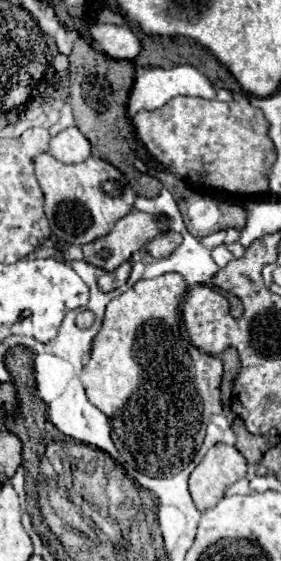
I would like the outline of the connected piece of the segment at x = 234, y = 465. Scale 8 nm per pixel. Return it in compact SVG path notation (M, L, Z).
M218 443L214 445L200 465L190 473L190 495L198 511L212 509L222 497L224 491L246 477L246 459L232 445Z

